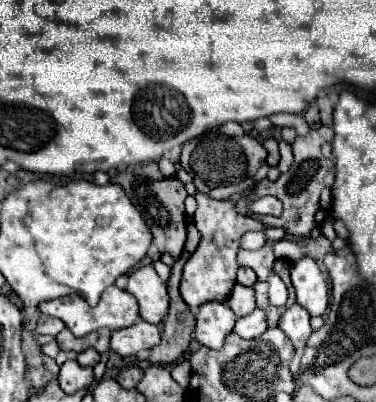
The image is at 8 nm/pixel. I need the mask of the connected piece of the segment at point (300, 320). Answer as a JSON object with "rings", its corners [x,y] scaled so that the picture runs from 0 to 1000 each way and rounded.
{"rings":[[[777,759],[761,769],[761,779],[745,789],[739,799],[739,813],[777,843],[782,853],[782,893],[771,898],[771,923],[782,933],[793,933],[793,918],[798,918],[798,893],[803,893],[803,878],[809,878],[809,863],[814,863],[814,848],[830,828],[830,813],[824,813],[824,784],[819,774],[803,764],[803,759]]]}

